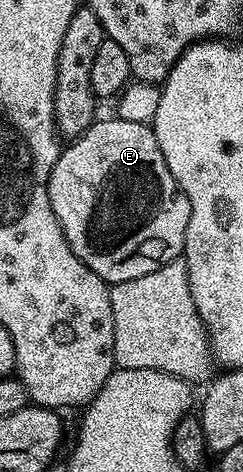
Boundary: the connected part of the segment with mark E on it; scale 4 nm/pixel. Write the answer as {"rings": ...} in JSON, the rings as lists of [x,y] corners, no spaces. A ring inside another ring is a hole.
{"rings":[[[119,118],[111,119],[97,119],[81,136],[75,137],[69,143],[72,145],[69,148],[67,145],[61,151],[60,157],[54,162],[52,173],[48,179],[50,206],[62,226],[64,237],[70,246],[70,250],[74,250],[74,254],[78,254],[78,258],[82,262],[86,262],[86,266],[90,266],[90,270],[94,270],[94,274],[98,274],[104,279],[104,283],[109,286],[129,282],[131,279],[140,278],[146,274],[153,274],[160,267],[164,267],[172,260],[180,258],[184,251],[184,243],[186,242],[186,226],[190,222],[190,202],[188,201],[188,196],[176,185],[174,174],[170,174],[170,166],[166,166],[166,158],[158,146],[158,138],[152,132],[151,127],[142,122],[130,122],[129,120],[121,120]]]}

